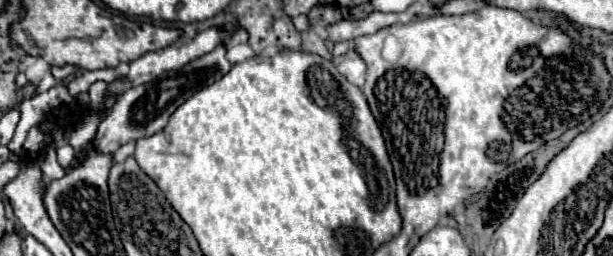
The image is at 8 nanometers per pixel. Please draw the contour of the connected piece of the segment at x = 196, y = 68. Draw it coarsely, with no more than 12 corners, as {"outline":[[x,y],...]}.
{"outline":[[224,46],[126,90],[94,150],[160,132],[190,94],[232,68]]}

